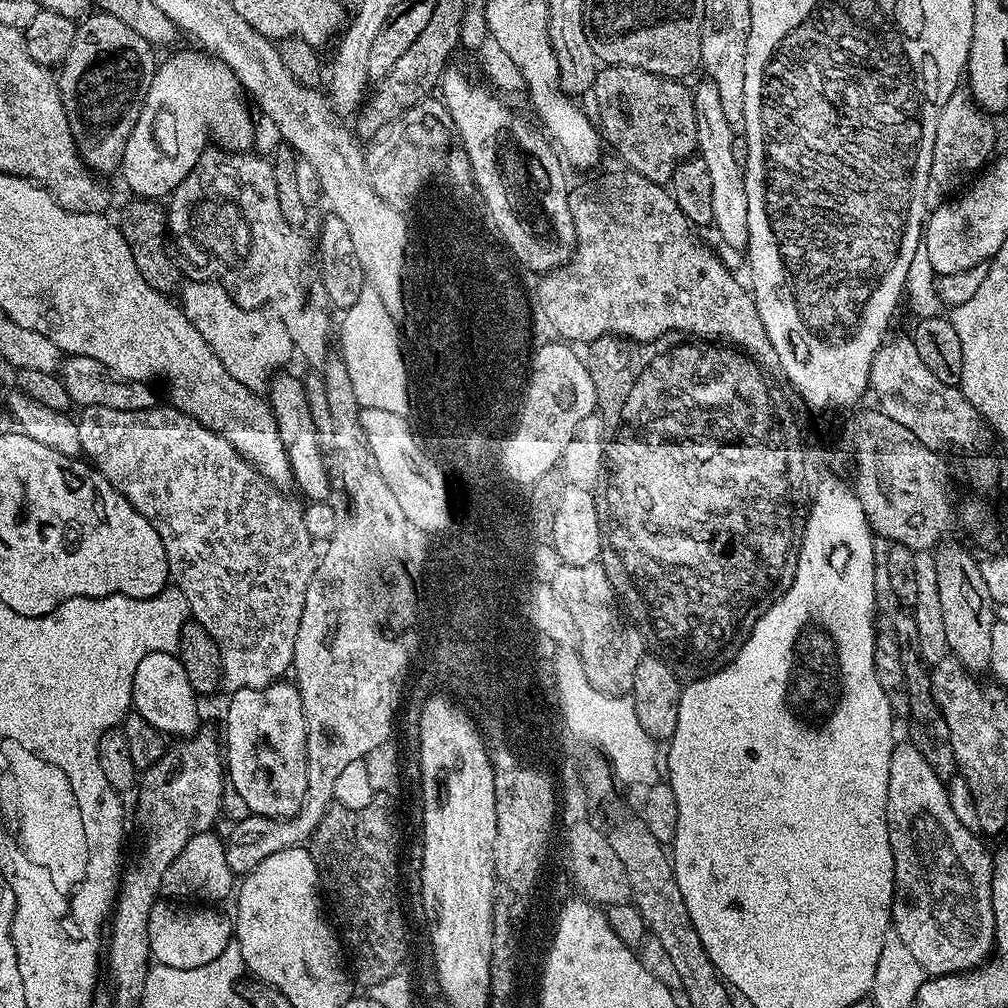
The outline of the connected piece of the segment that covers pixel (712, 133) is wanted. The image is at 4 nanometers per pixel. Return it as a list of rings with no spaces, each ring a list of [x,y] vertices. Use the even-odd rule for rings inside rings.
[[[700,78],[692,88],[694,98],[694,114],[698,134],[696,146],[702,162],[706,162],[706,170],[710,174],[712,201],[710,208],[714,210],[712,224],[716,232],[732,248],[747,249],[748,235],[750,234],[750,222],[748,221],[748,207],[746,206],[746,182],[744,170],[733,159],[733,141],[737,133],[734,126],[722,114],[722,101],[718,95],[718,86],[707,78]]]

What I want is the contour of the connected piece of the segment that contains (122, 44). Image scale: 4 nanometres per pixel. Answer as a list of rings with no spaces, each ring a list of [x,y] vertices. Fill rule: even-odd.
[[[103,10],[97,16],[88,14],[76,24],[74,46],[70,46],[70,54],[66,54],[63,64],[58,68],[58,83],[62,106],[66,110],[66,118],[70,122],[70,134],[74,134],[74,142],[84,165],[93,173],[121,171],[126,142],[130,142],[130,134],[138,122],[138,114],[144,105],[146,94],[152,85],[152,79],[158,67],[158,59],[153,45],[142,38],[142,34],[134,34],[126,22],[118,22]]]

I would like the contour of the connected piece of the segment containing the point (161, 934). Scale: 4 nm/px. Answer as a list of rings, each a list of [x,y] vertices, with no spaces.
[[[176,898],[157,900],[154,910],[150,910],[150,950],[153,961],[174,966],[178,970],[190,970],[206,966],[208,961],[220,956],[224,946],[234,938],[234,920],[231,915],[224,917],[216,908],[219,907],[193,906]]]

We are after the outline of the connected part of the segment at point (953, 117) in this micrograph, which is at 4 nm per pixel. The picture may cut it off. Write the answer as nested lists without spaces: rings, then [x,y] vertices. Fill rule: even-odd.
[[[957,90],[950,94],[946,106],[940,108],[938,126],[934,130],[934,154],[930,158],[930,178],[926,182],[925,209],[931,210],[942,206],[945,200],[957,195],[993,159],[996,148],[996,128],[992,125],[993,117],[985,112],[967,90]]]

